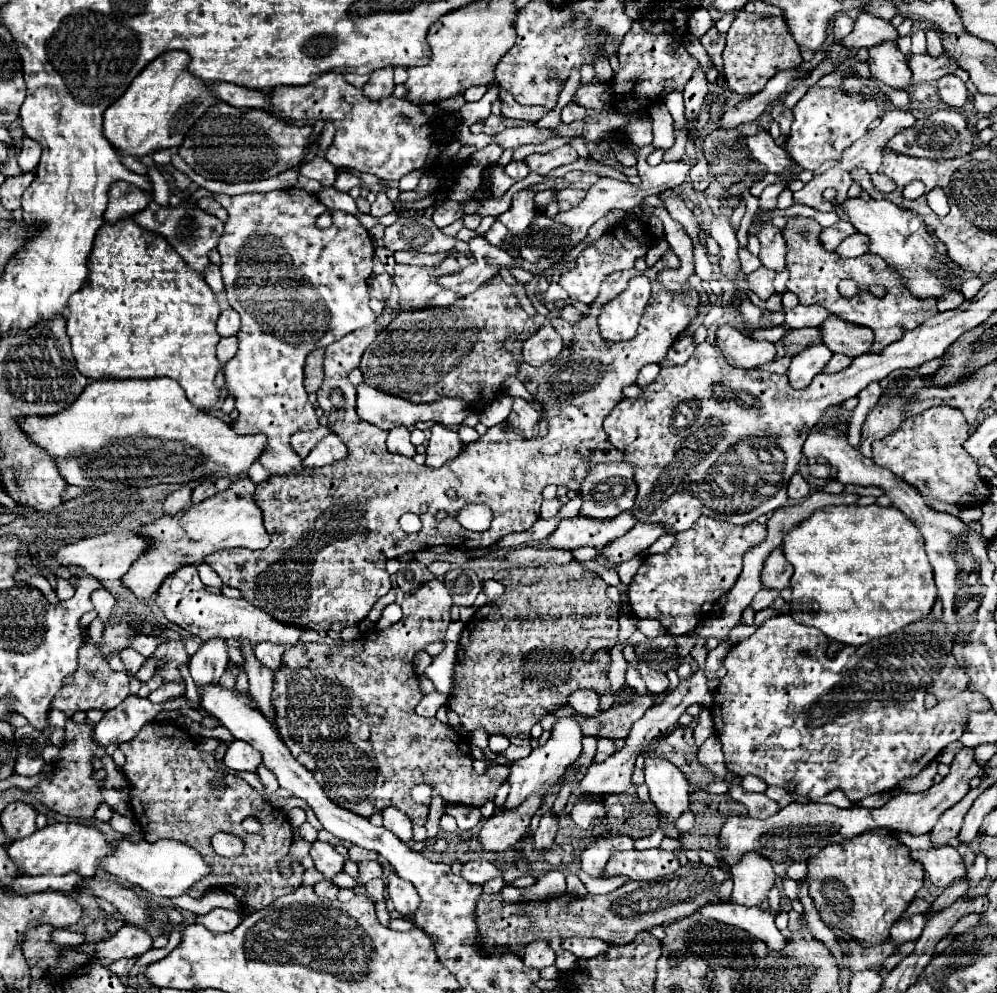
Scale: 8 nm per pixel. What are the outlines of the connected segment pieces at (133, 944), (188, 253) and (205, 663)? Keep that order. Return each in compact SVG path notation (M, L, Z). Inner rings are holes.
M124 925L116 935L108 937L106 941L100 943L90 943L90 945L78 945L76 949L92 955L94 959L106 957L108 961L116 961L122 957L138 957L152 949L152 937L150 933L134 927L134 925Z
M190 193L176 207L172 207L172 205L164 207L164 205L150 201L150 205L144 211L134 215L134 221L146 231L154 231L154 233L162 235L168 241L168 245L174 251L178 251L178 255L186 261L186 265L198 273L204 273L206 267L210 265L208 255L212 249L218 247L218 241L224 233L224 223L218 217L200 209L198 199L194 199Z
M212 637L210 641L204 641L202 647L190 657L190 675L194 683L200 687L206 683L218 683L230 661L228 651L230 647L224 637Z

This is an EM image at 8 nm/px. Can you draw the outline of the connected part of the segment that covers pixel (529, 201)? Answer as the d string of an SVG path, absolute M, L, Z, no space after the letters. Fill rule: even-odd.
M522 189L514 195L512 199L512 207L502 213L498 219L508 227L508 231L512 235L520 235L526 231L526 227L532 223L532 219L536 217L536 207L534 207L534 193L528 189Z

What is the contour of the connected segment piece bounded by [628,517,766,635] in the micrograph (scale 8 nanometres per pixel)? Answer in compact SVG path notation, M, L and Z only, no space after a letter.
M700 517L688 531L676 533L676 543L670 553L664 555L648 555L648 559L640 565L638 573L630 581L630 607L638 619L660 619L670 635L688 635L696 629L700 619L712 611L712 605L720 599L720 595L728 593L736 583L742 571L742 557L752 547L760 545L766 539L766 525L754 521L746 525L730 525L724 521L716 521L712 517Z

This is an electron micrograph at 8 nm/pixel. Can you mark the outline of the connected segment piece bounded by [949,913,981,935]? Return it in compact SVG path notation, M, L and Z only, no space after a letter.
M972 913L962 917L952 929L949 931L949 934L959 935L966 930L979 925L981 922L981 914Z

